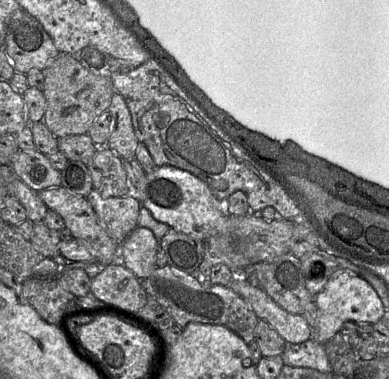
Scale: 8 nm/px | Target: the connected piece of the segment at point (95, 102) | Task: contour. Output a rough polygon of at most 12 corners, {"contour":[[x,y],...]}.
{"contour":[[70,54],[44,70],[43,123],[86,134],[115,89]]}

